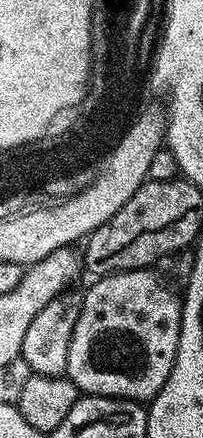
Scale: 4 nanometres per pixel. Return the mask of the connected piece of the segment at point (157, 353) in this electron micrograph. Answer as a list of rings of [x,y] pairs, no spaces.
[[[148,269],[138,271],[118,271],[114,275],[105,275],[97,278],[96,283],[87,292],[82,295],[80,304],[80,316],[72,330],[70,337],[70,353],[68,354],[67,378],[72,380],[72,384],[76,386],[84,395],[111,395],[113,399],[134,399],[137,401],[150,401],[160,392],[162,385],[166,385],[166,377],[170,377],[170,373],[174,369],[174,361],[176,360],[176,350],[178,349],[178,337],[180,336],[180,322],[182,321],[182,313],[180,312],[182,303],[176,295],[168,287],[163,287],[158,280],[152,276],[153,272]]]

